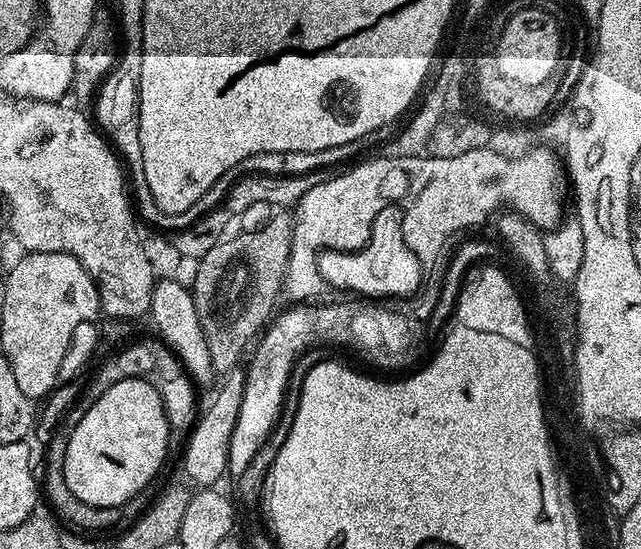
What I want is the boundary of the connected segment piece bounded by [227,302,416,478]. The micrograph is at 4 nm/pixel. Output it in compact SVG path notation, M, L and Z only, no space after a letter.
M296 302L288 306L292 308L286 309L280 317L277 315L263 329L262 335L251 349L244 374L242 410L238 410L238 422L234 422L234 434L230 438L229 477L236 478L242 474L253 461L254 454L276 428L285 398L283 391L276 392L276 380L287 381L297 360L308 349L315 349L322 344L341 344L342 347L357 352L362 359L369 360L376 368L404 368L415 358L416 332L402 313L391 312L390 309L383 308L380 305L383 303L380 302L316 303Z

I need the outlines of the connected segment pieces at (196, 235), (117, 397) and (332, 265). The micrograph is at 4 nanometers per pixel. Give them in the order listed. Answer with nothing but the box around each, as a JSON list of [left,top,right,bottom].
[[171,168,333,258],[64,380,170,507],[316,205,423,298]]

